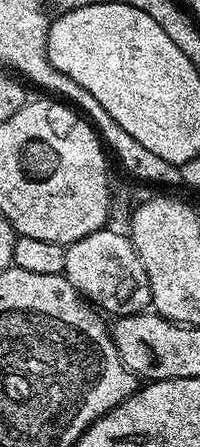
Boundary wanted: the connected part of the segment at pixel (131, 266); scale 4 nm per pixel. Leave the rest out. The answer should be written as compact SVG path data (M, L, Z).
M101 229L68 245L65 249L63 275L78 293L108 315L130 316L146 311L152 303L146 270L128 235L111 229Z

